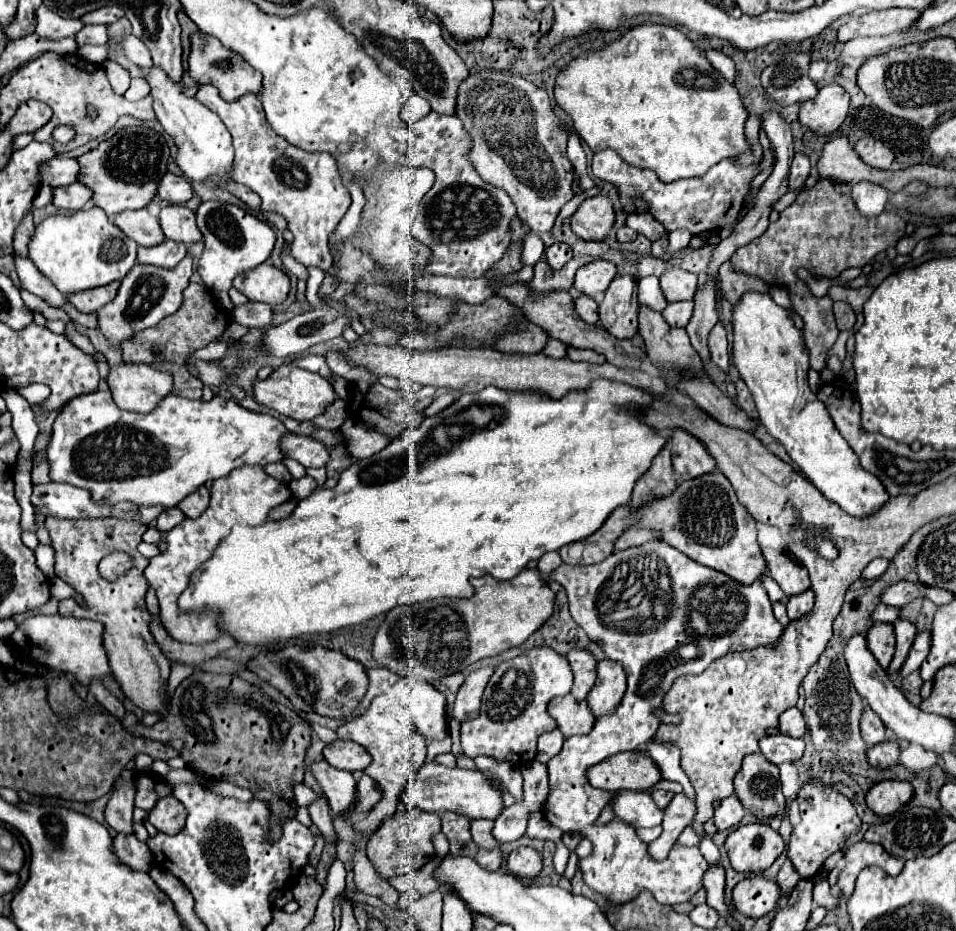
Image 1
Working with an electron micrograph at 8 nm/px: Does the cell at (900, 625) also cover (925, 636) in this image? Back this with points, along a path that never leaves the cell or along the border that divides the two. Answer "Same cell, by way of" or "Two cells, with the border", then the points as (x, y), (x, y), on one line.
Two cells, with the border (899, 678), (899, 673), (902, 671), (903, 665), (906, 663), (907, 657), (909, 656), (909, 651), (911, 650), (913, 643), (915, 642), (918, 631)

